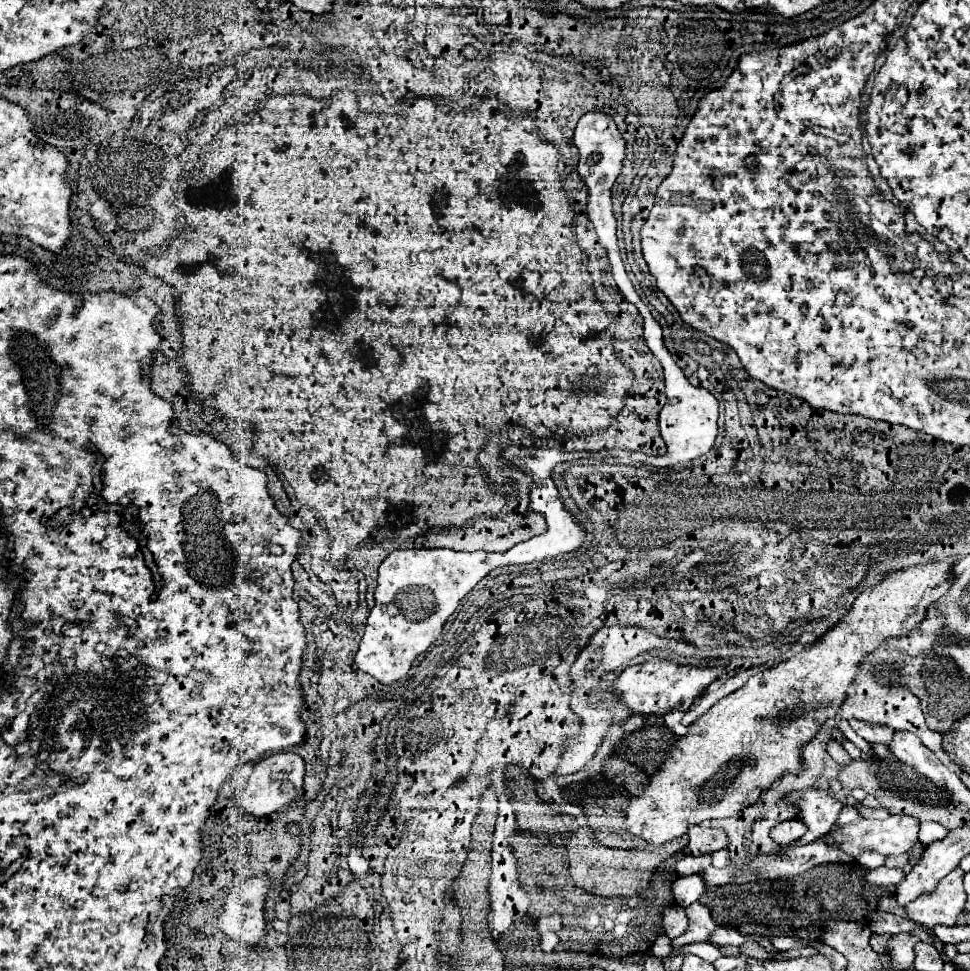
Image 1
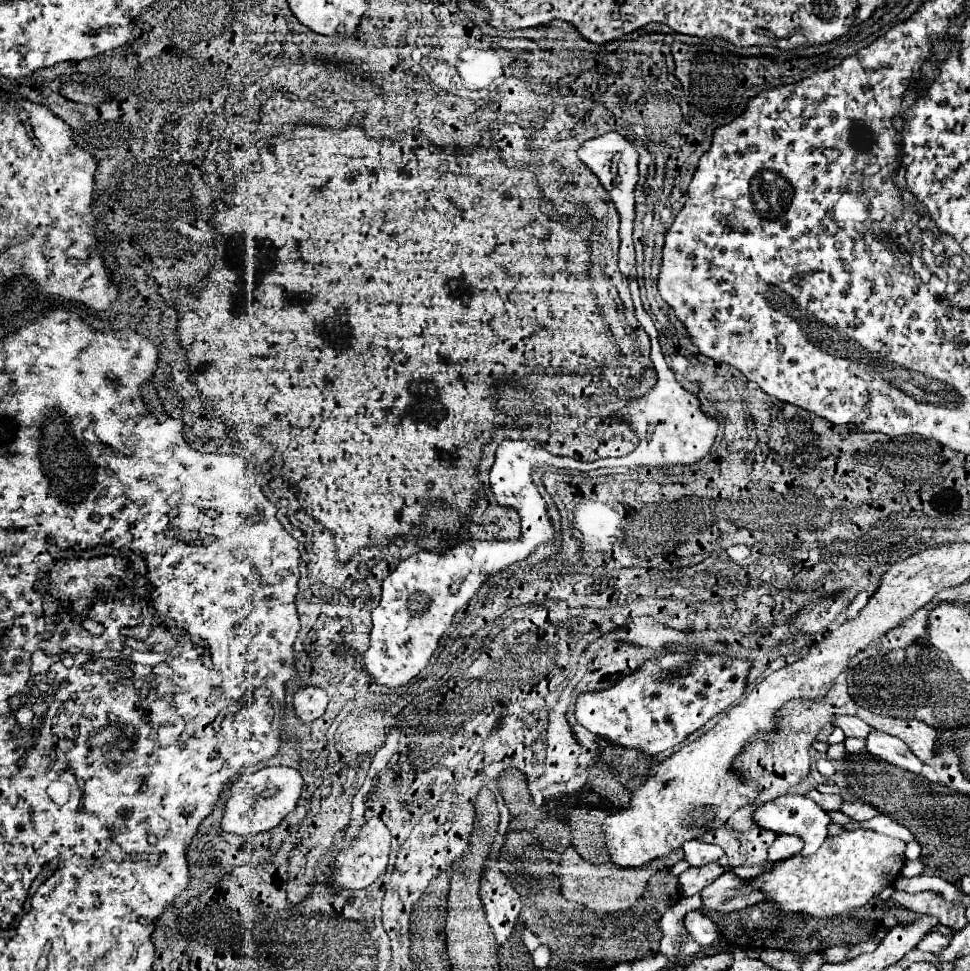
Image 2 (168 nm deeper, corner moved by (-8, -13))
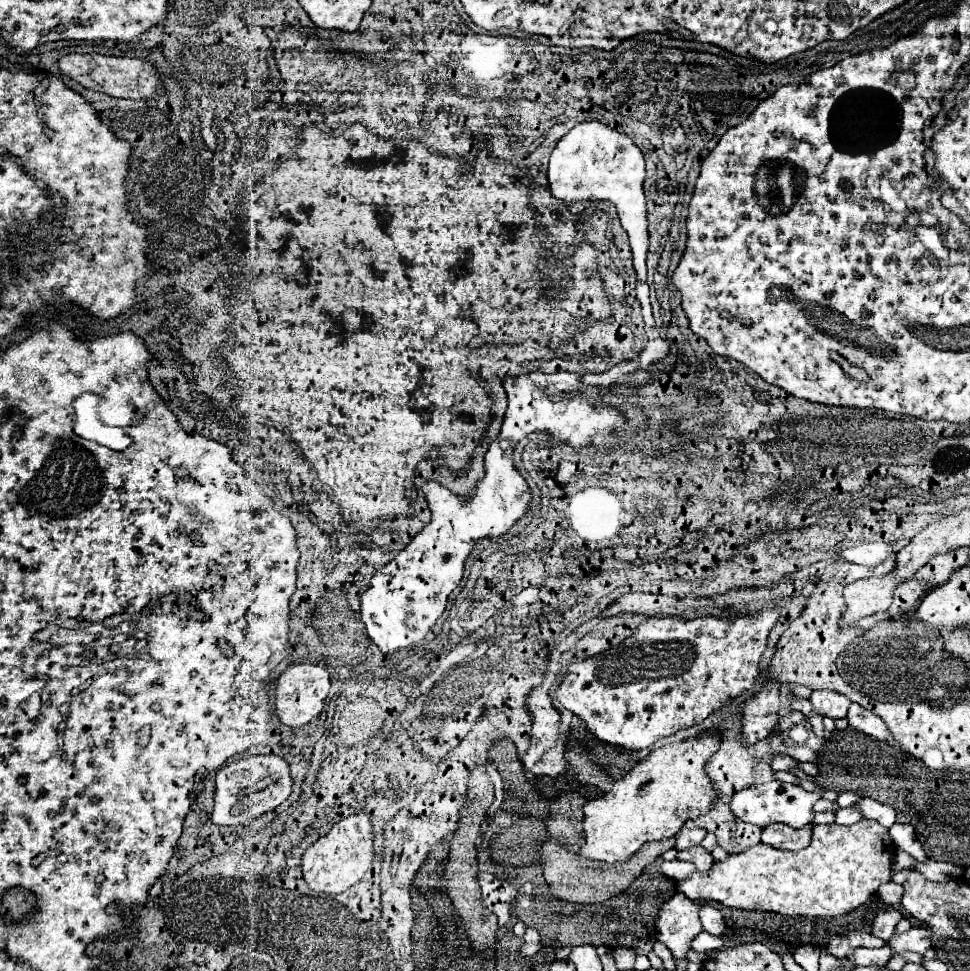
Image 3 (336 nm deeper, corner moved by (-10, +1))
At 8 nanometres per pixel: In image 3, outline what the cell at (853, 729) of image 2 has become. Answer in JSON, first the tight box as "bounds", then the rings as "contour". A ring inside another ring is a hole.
{"bounds":[810,691,852,719],"contour":[[[812,691],[810,703],[814,707],[814,713],[822,717],[832,717],[832,719],[842,719],[848,715],[848,709],[852,701],[840,693],[834,691]]]}

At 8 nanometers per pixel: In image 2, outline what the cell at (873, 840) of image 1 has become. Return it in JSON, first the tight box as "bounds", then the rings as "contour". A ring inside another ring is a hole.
{"bounds":[738,829,904,919],"contour":[[[872,829],[844,831],[836,837],[826,837],[822,847],[810,855],[794,855],[774,863],[766,873],[746,881],[738,893],[760,889],[770,903],[784,913],[802,913],[816,919],[838,917],[854,907],[864,907],[884,887],[892,885],[904,867],[904,841],[880,835]]]}

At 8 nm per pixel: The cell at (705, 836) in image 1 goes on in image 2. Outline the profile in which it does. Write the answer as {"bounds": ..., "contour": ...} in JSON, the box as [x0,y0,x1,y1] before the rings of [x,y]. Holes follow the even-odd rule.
{"bounds":[682,839,724,867],"contour":[[[698,839],[686,841],[682,845],[682,849],[684,849],[684,859],[690,863],[690,867],[702,867],[710,861],[718,861],[724,855],[722,847],[710,845],[710,843],[704,843]]]}

